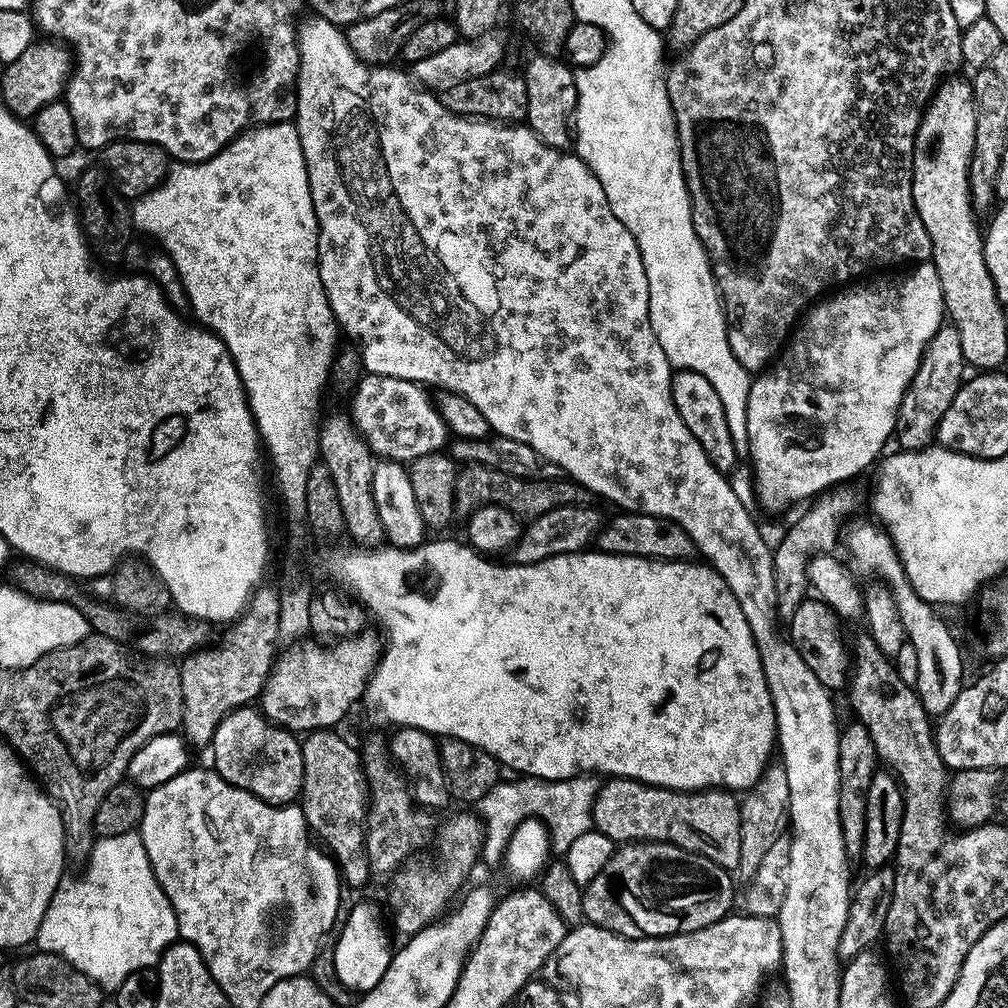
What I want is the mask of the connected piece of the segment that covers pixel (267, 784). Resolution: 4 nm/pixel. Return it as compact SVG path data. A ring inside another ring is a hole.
M252 706L236 708L229 716L222 718L210 745L213 760L211 763L214 765L215 772L223 780L246 792L254 793L259 800L264 800L267 804L283 806L293 803L301 795L304 787L301 741L291 731L285 730L267 719L263 711L256 709L255 712L254 709L255 707Z

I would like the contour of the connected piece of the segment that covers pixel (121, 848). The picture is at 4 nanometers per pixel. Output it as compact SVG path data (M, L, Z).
M139 831L99 837L93 843L92 852L83 868L84 873L77 880L68 878L61 883L54 894L54 903L46 906L46 918L34 944L41 952L61 956L75 968L83 968L101 989L115 990L126 982L130 974L134 974L134 970L159 965L169 941L177 935L176 915L162 886L158 886L158 878L154 878L154 870Z

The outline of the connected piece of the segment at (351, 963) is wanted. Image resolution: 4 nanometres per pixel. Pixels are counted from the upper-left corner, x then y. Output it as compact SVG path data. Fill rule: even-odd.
M364 900L361 904L359 902L353 903L346 922L339 925L339 931L340 937L337 938L336 944L334 943L332 948L336 976L342 982L342 986L347 988L349 992L353 994L366 993L374 986L378 986L378 982L382 982L382 974L386 974L386 966L390 966L394 951L394 944L388 941L388 932L384 929L384 920L380 917L379 906L372 900Z

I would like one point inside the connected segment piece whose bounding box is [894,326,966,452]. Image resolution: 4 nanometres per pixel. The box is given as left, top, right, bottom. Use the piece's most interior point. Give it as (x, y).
(941, 371)

